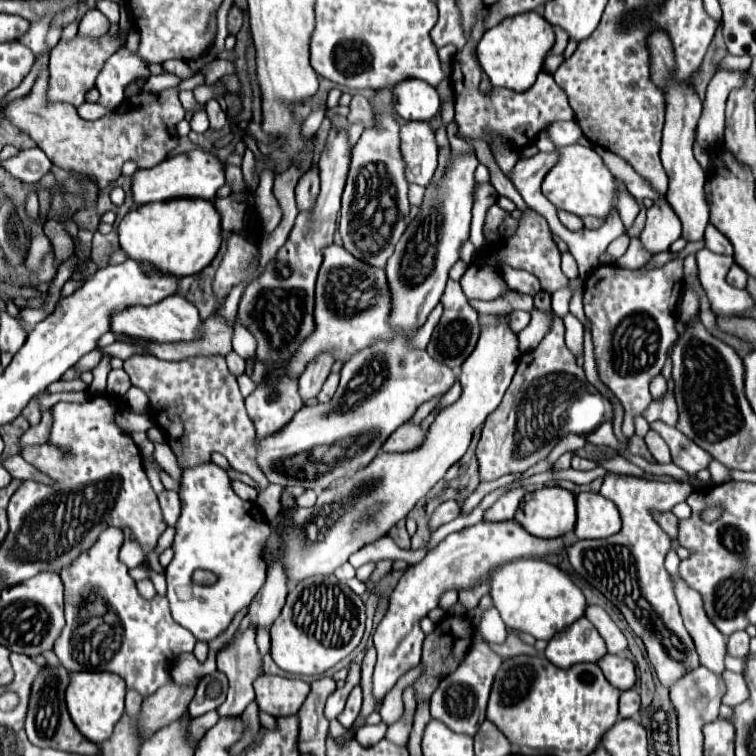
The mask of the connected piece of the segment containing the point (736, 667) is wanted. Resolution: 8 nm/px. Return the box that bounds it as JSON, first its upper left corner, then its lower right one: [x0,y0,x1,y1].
[725,654,745,674]

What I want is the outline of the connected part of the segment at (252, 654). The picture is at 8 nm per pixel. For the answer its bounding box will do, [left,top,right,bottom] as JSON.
[217,626,261,716]

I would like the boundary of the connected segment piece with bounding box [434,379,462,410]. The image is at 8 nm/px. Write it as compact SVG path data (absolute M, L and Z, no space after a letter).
M457 379L455 384L451 387L451 389L442 397L439 404L434 408L434 410L438 410L443 407L447 407L451 405L453 402L457 401L462 392L462 386L459 380Z

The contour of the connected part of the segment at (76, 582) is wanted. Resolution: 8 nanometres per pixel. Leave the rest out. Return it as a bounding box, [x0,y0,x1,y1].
[53,528,195,696]

